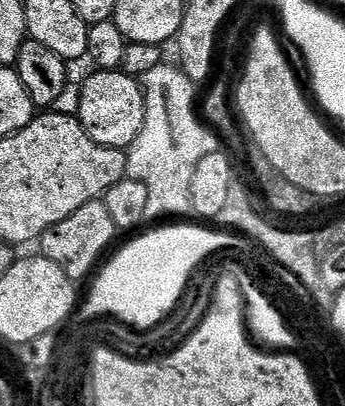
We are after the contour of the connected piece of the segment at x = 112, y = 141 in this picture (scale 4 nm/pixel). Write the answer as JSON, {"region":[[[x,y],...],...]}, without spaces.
{"region":[[[96,69],[80,85],[80,108],[77,115],[85,132],[97,144],[126,151],[137,140],[145,120],[145,100],[142,85],[123,73],[122,69]]]}

